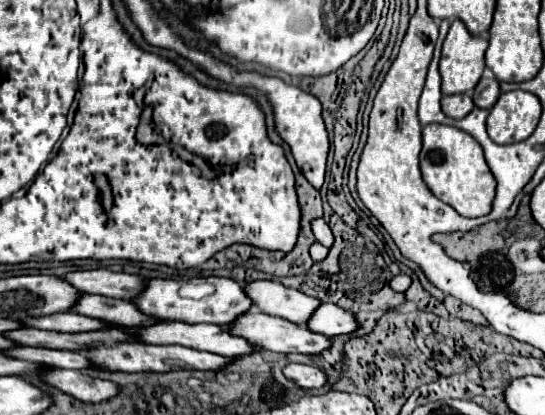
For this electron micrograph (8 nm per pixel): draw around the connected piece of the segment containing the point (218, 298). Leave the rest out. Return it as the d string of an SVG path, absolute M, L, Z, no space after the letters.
M206 277L206 281L216 285L216 291L204 299L184 299L178 295L178 281L172 279L148 279L142 291L132 299L132 303L142 309L144 315L148 317L158 317L158 319L176 319L176 321L186 321L186 323L216 323L216 325L226 325L238 317L238 313L246 313L246 309L252 307L252 301L242 291L242 285L236 283L234 279L226 277Z

